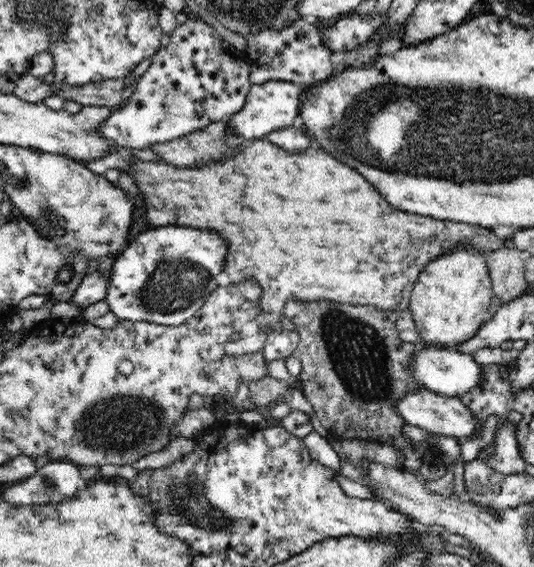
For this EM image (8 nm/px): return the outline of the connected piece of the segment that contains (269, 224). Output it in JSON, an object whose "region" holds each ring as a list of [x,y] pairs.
{"region":[[[257,139],[252,142],[246,142],[243,145],[243,151],[239,151],[235,157],[231,159],[221,159],[215,165],[205,166],[189,166],[179,167],[165,162],[142,161],[135,158],[126,172],[134,179],[139,193],[143,197],[143,207],[145,213],[145,223],[153,225],[153,227],[161,227],[161,225],[181,225],[181,227],[215,227],[215,231],[221,231],[223,237],[226,237],[229,243],[229,255],[227,255],[227,263],[225,263],[225,273],[231,279],[233,284],[239,284],[245,279],[256,279],[262,289],[260,300],[258,301],[258,316],[256,322],[261,328],[272,328],[279,319],[283,319],[285,303],[287,299],[292,297],[299,301],[307,302],[337,302],[351,305],[368,305],[375,306],[380,310],[402,312],[410,307],[410,295],[417,283],[421,273],[426,269],[427,265],[435,259],[439,259],[443,254],[449,255],[457,249],[471,249],[474,253],[487,253],[489,247],[491,251],[501,247],[503,241],[495,239],[493,243],[487,241],[485,237],[485,229],[483,227],[474,226],[468,223],[452,222],[432,217],[413,215],[398,208],[393,209],[389,200],[383,195],[377,193],[378,188],[371,187],[355,169],[347,163],[343,163],[337,157],[330,154],[319,147],[310,146],[303,151],[289,152],[285,148],[281,148],[268,139]]]}

